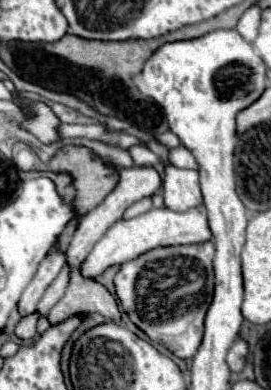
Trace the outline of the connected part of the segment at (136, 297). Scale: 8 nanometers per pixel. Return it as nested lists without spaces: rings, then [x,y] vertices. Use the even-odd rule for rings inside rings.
[[[204,241],[198,245],[178,245],[178,247],[162,247],[152,249],[120,267],[114,277],[116,283],[116,297],[122,303],[122,309],[128,313],[130,321],[142,329],[148,337],[158,339],[170,347],[170,351],[182,359],[192,357],[202,341],[204,329],[204,315],[212,301],[214,291],[214,273],[212,273],[212,257],[214,257],[214,243]],[[192,313],[194,319],[190,321],[188,329],[182,335],[170,337],[158,333],[162,327],[154,329],[154,323],[168,323],[174,317]]]

